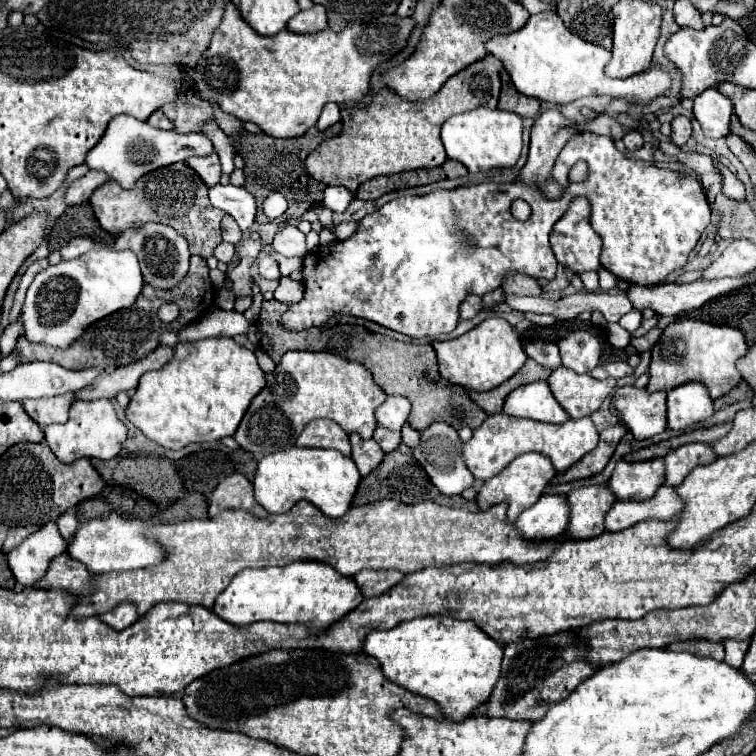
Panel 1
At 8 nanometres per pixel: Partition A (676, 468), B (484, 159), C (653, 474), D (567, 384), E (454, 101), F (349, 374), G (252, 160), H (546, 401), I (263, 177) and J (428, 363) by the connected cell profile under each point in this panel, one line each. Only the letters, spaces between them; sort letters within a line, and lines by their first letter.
A
B
C
D
E
F
G I
H
J

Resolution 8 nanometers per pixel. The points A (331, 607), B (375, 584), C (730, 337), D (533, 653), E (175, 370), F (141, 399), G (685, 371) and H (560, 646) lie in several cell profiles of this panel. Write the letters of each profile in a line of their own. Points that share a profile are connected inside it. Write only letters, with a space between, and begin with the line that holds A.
A
B
C G
D H
E F

